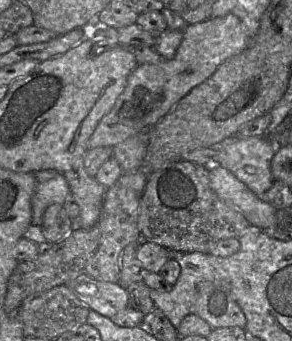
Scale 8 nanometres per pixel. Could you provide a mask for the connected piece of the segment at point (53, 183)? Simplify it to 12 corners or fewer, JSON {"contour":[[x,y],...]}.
{"contour":[[57,174],[39,181],[31,200],[32,224],[43,224],[51,204],[63,205],[71,193]]}

